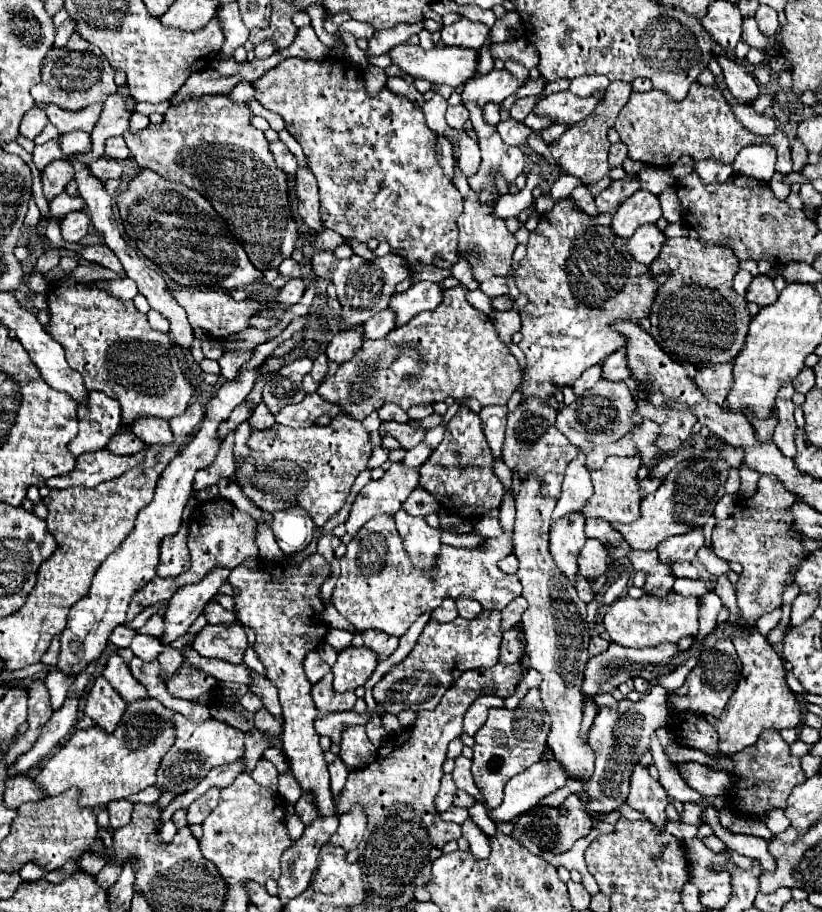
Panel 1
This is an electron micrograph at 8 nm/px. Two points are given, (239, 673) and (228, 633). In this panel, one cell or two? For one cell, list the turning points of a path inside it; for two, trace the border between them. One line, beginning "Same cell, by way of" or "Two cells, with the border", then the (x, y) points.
Two cells, with the border (191, 646), (200, 656), (219, 658), (232, 664), (243, 663)

